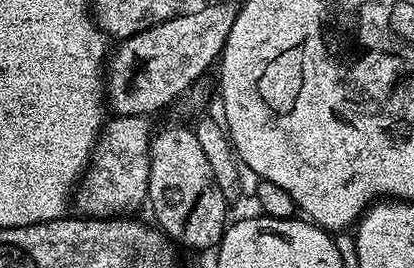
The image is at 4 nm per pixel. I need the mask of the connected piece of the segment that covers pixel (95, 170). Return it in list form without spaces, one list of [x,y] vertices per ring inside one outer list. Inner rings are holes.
[[[115,116],[113,120],[94,144],[89,166],[72,197],[73,204],[78,204],[83,214],[99,218],[125,214],[125,209],[134,209],[141,201],[143,204],[147,200],[151,118]]]

